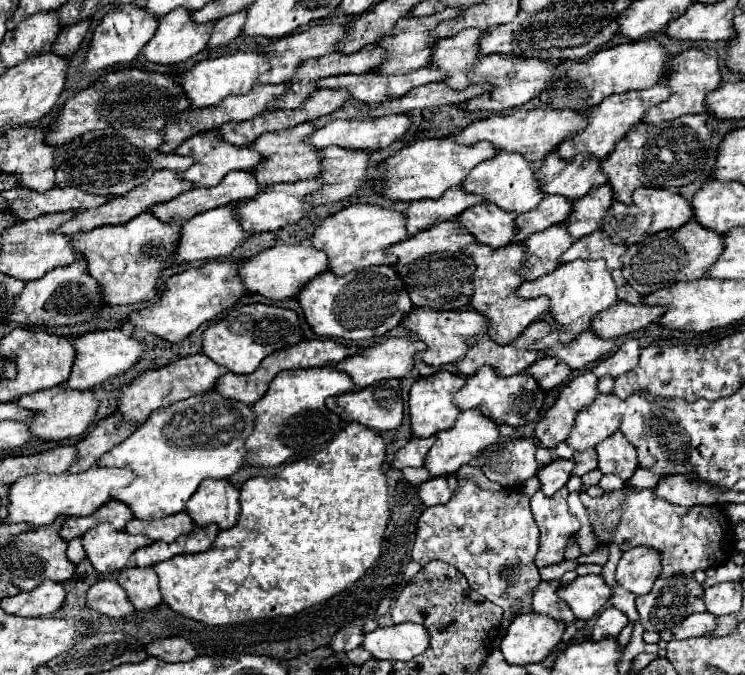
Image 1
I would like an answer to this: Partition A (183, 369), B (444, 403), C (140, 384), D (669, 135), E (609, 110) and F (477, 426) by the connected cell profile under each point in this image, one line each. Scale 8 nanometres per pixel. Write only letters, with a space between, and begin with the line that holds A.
A C
B
D
E
F

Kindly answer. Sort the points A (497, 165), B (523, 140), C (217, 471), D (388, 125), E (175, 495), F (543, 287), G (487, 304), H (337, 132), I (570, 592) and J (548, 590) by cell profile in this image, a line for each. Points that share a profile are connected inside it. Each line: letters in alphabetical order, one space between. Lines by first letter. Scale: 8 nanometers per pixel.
A
B
C E
D H
F
G
I
J

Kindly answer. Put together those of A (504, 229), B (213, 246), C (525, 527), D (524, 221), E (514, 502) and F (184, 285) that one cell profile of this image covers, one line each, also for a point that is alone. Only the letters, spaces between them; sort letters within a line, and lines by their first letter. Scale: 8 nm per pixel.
A
B
C E
D
F

